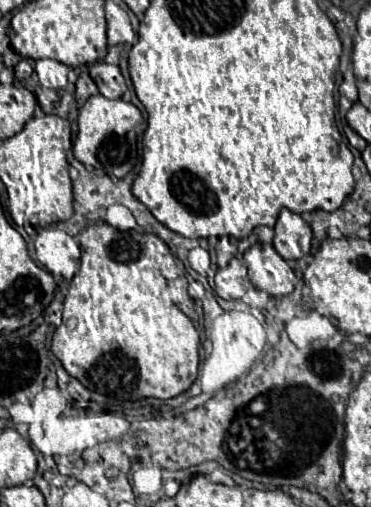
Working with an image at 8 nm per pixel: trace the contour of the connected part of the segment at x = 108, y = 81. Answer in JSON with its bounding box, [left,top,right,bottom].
[90,61,126,99]

